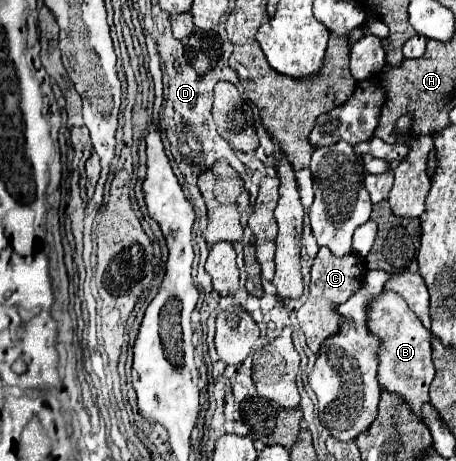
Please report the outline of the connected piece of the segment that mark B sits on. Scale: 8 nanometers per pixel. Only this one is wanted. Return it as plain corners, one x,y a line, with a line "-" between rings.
383,289
383,293
373,297
367,307
365,325
369,333
381,341
377,353
379,387
401,397
421,421
421,405
429,403
429,385
435,377
435,367
431,361
431,331
427,331
417,315
411,313
405,299
389,289

